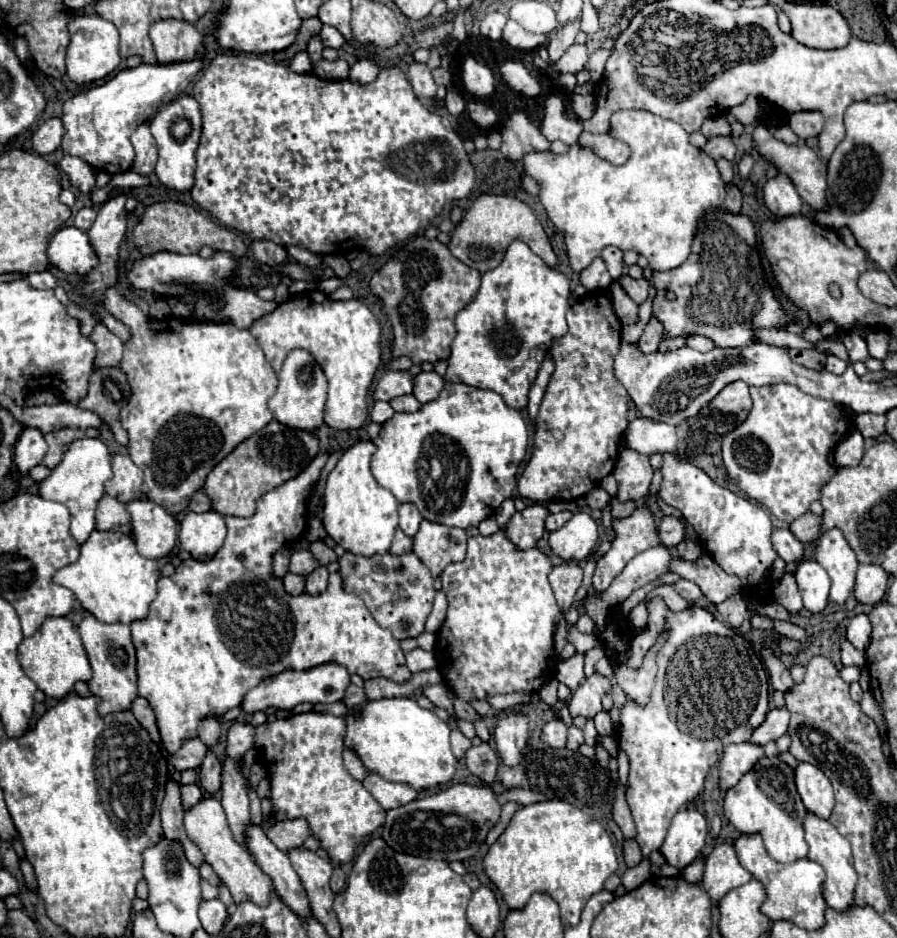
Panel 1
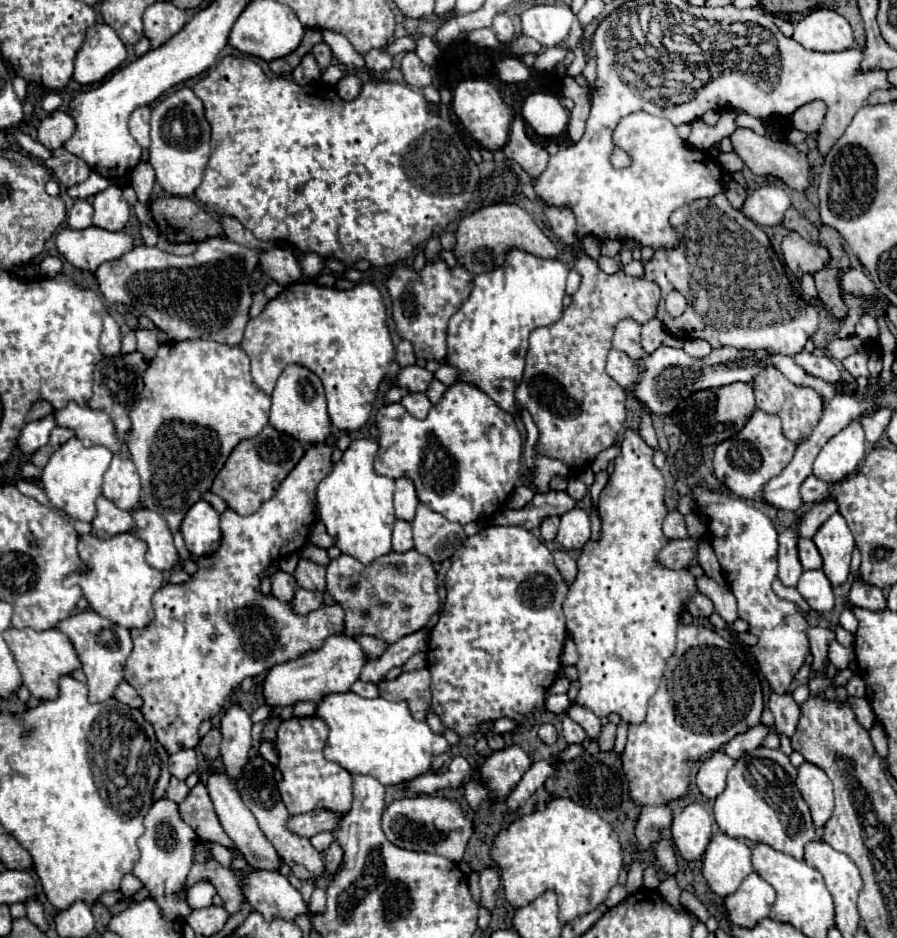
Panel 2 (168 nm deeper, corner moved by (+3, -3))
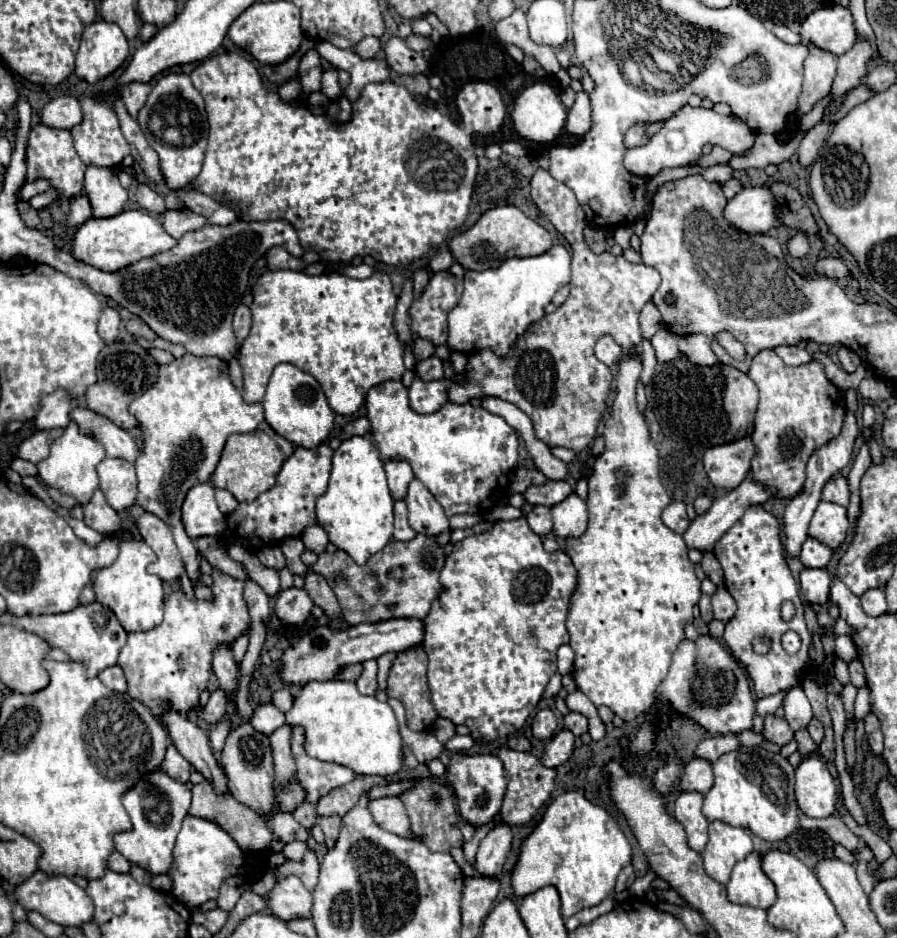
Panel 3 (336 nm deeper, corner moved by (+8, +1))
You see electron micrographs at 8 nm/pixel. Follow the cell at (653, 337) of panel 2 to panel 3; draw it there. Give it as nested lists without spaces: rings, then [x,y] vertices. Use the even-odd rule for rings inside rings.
[[[647,302],[645,308],[641,310],[641,334],[643,338],[651,338],[653,334],[657,334],[661,328],[663,328],[663,320],[661,320],[661,314],[659,310],[655,308],[653,302]]]

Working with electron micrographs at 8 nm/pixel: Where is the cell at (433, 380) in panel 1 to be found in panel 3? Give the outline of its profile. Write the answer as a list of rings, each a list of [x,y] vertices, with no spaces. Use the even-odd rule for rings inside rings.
[[[535,170],[531,198],[571,246],[571,294],[553,314],[545,314],[539,322],[531,324],[513,344],[507,358],[497,358],[491,350],[473,354],[467,362],[465,384],[449,384],[449,400],[465,404],[471,398],[497,396],[525,412],[531,408],[531,420],[539,440],[549,446],[565,446],[581,452],[597,436],[597,428],[609,406],[613,382],[609,366],[593,354],[595,342],[609,334],[615,340],[641,344],[639,312],[653,298],[661,278],[655,268],[631,264],[623,256],[609,252],[593,254],[583,238],[587,220],[575,194],[551,178],[547,170]]]

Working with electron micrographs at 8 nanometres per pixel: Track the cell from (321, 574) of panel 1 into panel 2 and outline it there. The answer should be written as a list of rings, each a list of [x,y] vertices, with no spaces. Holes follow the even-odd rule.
[[[298,588],[290,604],[292,604],[292,610],[296,614],[308,614],[308,612],[314,612],[314,610],[318,610],[322,606],[322,594]]]

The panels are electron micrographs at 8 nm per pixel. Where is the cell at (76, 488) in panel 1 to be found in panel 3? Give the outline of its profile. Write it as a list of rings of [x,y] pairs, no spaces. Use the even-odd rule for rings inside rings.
[[[71,422],[71,424],[65,428],[63,436],[59,436],[59,438],[51,444],[51,454],[49,454],[45,460],[41,460],[41,462],[37,464],[37,470],[39,470],[39,478],[41,478],[47,486],[57,488],[57,490],[61,490],[63,494],[73,496],[81,506],[85,506],[85,504],[91,500],[91,496],[93,496],[93,492],[97,490],[97,486],[99,486],[95,468],[97,468],[97,464],[99,464],[103,458],[105,458],[103,446],[101,446],[99,442],[95,442],[93,438],[89,438],[89,436],[81,436],[77,424]]]

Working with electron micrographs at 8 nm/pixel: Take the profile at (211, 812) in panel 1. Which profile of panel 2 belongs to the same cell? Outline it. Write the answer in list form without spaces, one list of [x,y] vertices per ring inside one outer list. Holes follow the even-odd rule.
[[[236,854],[232,870],[244,878],[246,902],[266,920],[294,920],[296,916],[308,912],[300,890],[296,890],[286,876],[270,870],[250,870],[246,874],[246,866],[246,860],[240,854]]]

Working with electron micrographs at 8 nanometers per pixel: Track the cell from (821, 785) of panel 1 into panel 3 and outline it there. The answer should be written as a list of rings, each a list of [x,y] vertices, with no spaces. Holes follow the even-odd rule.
[[[807,758],[795,774],[795,796],[803,814],[827,818],[835,814],[835,784],[819,758]]]

